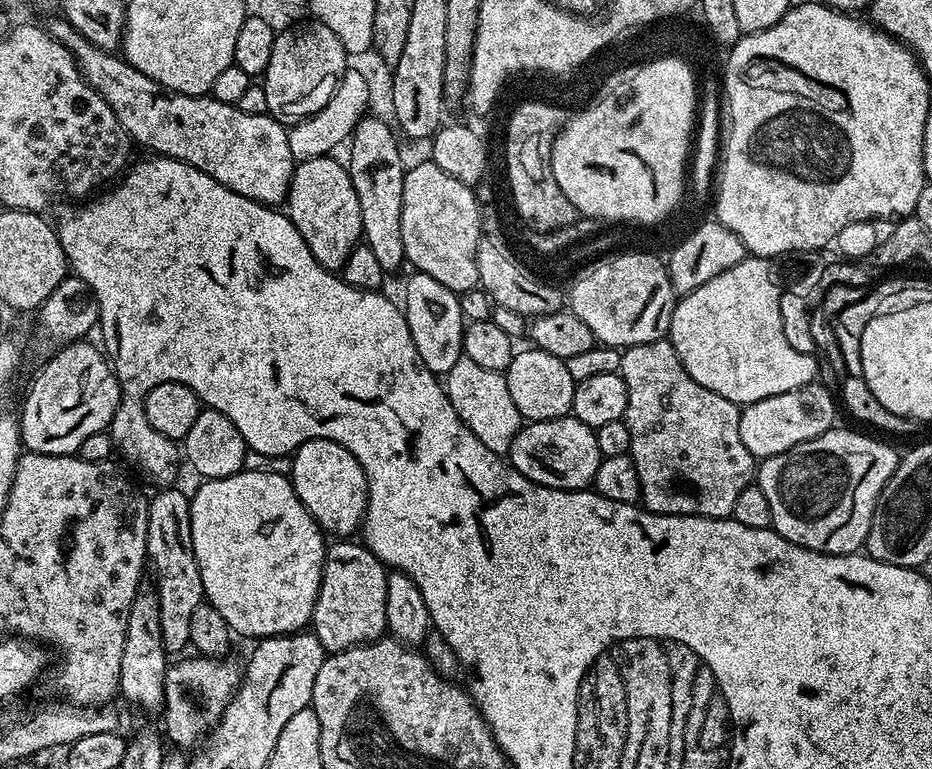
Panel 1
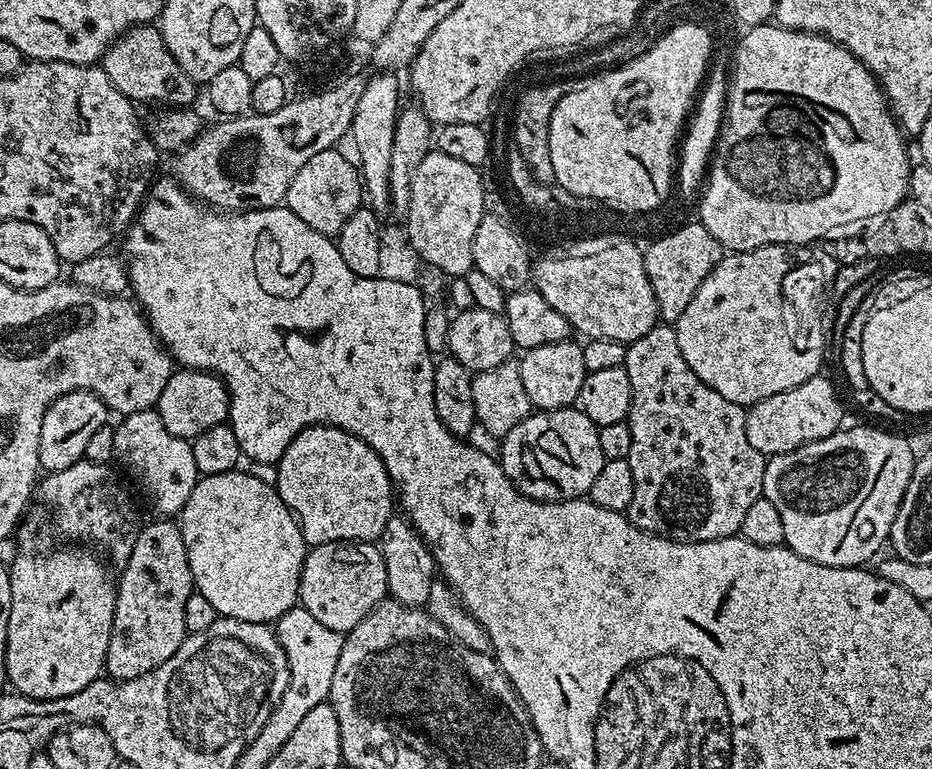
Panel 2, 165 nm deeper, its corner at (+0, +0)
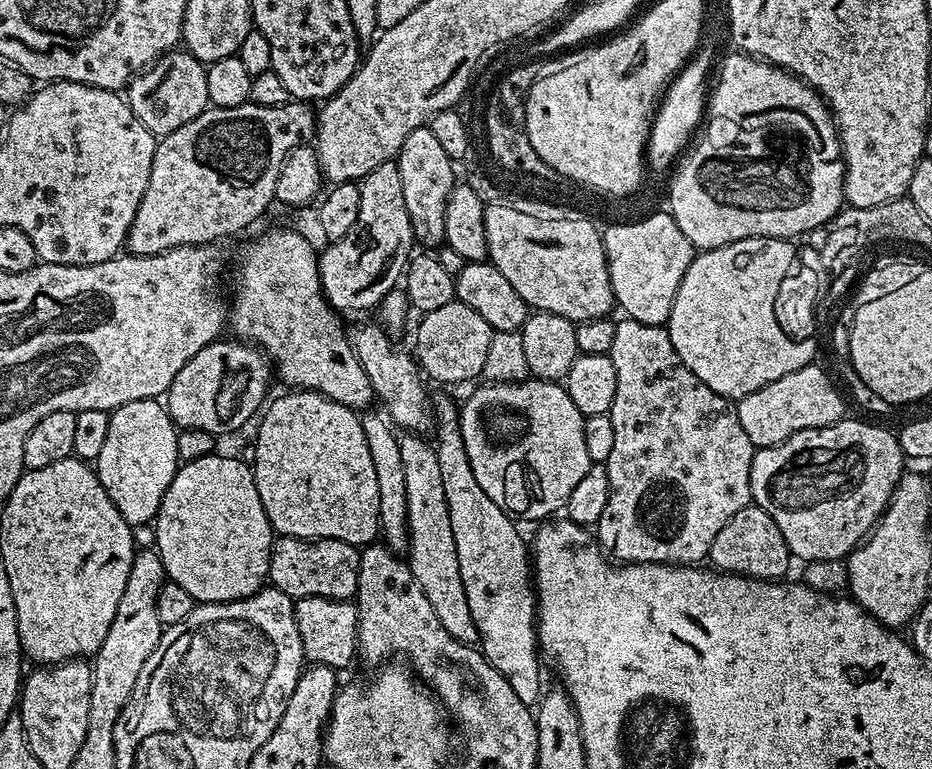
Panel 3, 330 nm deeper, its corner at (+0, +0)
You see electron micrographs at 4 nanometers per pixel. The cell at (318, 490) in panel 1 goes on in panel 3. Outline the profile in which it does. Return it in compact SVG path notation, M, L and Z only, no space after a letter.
M292 390L287 394L289 396L278 397L265 410L256 428L256 464L251 465L258 498L262 498L273 533L309 542L315 539L341 540L357 546L373 543L380 531L378 477L370 459L370 446L366 446L361 417L353 409L326 398L321 392Z

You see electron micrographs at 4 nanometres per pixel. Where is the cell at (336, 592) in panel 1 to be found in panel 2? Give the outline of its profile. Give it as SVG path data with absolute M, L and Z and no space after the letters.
M331 540L311 545L300 567L299 584L299 607L314 614L322 626L341 634L347 634L378 601L385 599L388 590L380 549L366 540Z

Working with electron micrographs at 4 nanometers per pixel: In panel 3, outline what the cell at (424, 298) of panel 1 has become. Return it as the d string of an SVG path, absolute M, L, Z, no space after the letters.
M448 396L442 397L437 404L434 404L434 447L438 458L438 471L442 473L442 490L446 490L446 502L450 514L450 526L454 530L454 542L458 550L458 566L462 574L462 586L466 590L466 602L470 606L470 618L474 618L474 626L478 626L478 634L480 635L478 647L490 662L490 666L497 668L506 678L506 682L510 682L514 694L518 694L518 698L522 698L524 704L535 705L541 699L542 691L540 692L540 664L536 661L536 656L538 657L538 637L534 629L534 598L530 593L530 554L529 551L527 554L524 550L524 540L516 533L516 528L512 525L514 523L513 517L504 509L499 508L486 494L486 490L482 490L482 486L478 486L478 478L474 478L474 470L470 470L470 458L466 454L466 446L460 433L460 413L457 405L455 403L452 405L452 400Z

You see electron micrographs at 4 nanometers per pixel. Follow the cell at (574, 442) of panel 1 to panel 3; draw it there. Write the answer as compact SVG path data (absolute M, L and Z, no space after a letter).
M528 378L523 382L490 382L484 387L486 388L480 388L477 392L470 393L468 401L464 405L461 403L458 408L460 413L460 433L466 446L466 454L470 458L470 470L474 470L474 478L478 478L478 486L482 486L482 490L486 490L486 494L499 508L504 509L505 512L516 518L525 516L528 520L536 520L535 522L543 521L545 518L556 514L551 514L551 512L556 512L559 508L561 511L567 505L570 494L574 491L574 486L578 486L578 481L582 479L582 474L586 474L586 470L591 468L594 463L588 457L588 451L586 450L586 434L584 433L586 418L578 410L578 406L574 406L567 387L560 382Z

